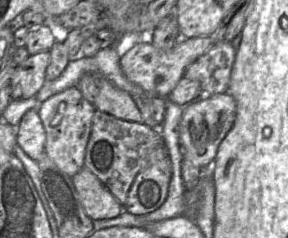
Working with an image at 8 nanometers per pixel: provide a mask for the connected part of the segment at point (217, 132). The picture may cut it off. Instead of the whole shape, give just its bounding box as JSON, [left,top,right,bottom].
[179,93,237,168]

